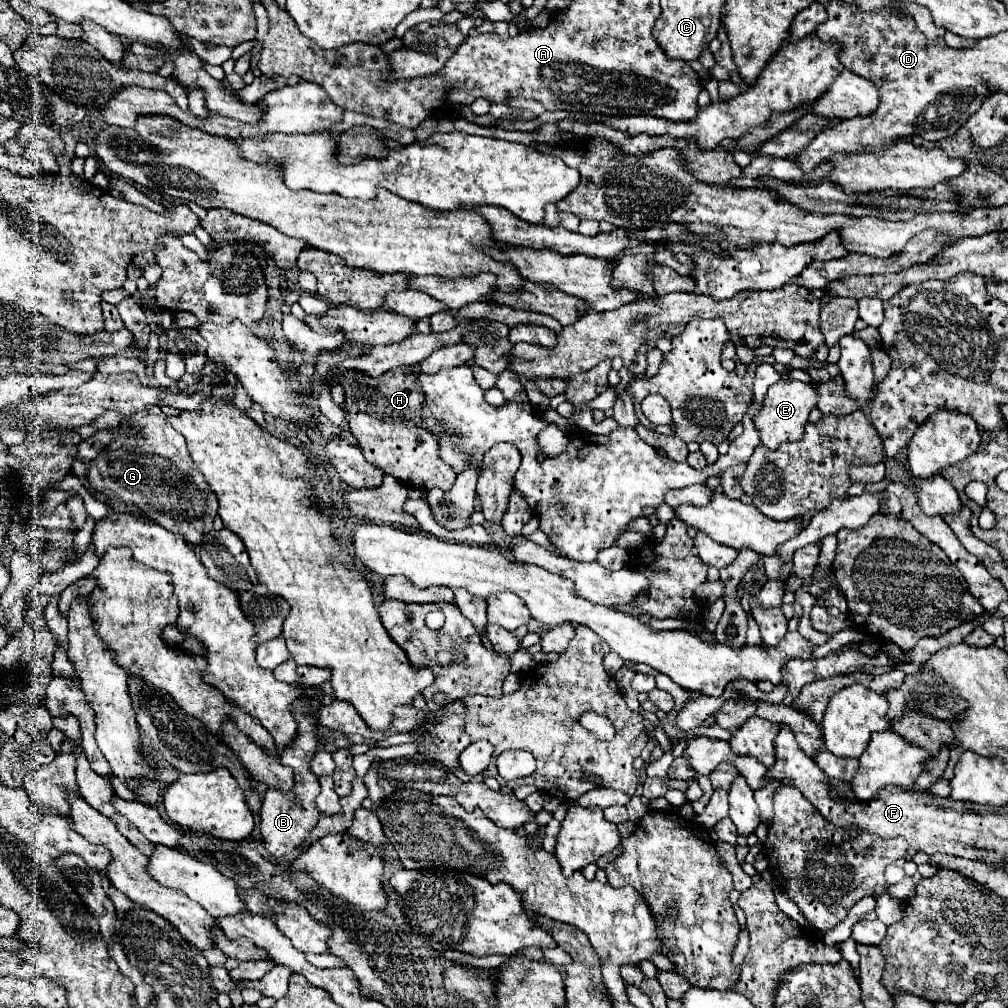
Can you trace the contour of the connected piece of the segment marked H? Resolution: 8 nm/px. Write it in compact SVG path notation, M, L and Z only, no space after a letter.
M403 370L385 372L379 378L369 378L361 372L347 372L341 382L345 388L349 428L367 462L383 468L411 488L449 490L453 486L455 474L437 456L437 440L419 426L423 392L417 376L403 374Z

